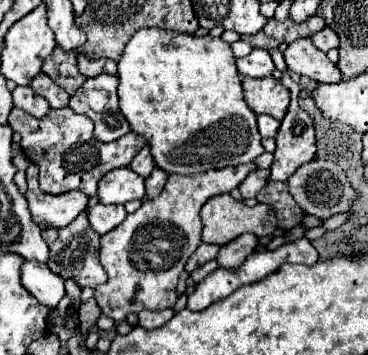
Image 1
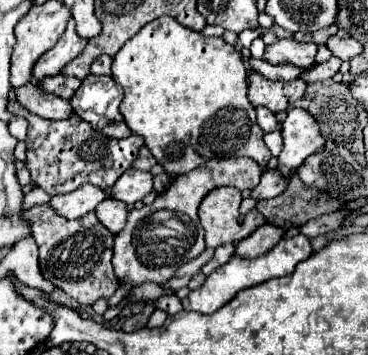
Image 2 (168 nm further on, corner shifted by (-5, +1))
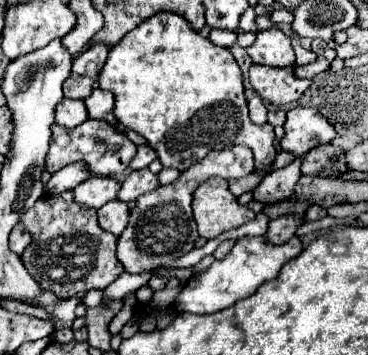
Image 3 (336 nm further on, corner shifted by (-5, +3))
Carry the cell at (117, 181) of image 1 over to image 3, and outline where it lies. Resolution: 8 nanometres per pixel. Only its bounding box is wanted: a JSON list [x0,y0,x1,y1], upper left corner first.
[118,168,160,202]

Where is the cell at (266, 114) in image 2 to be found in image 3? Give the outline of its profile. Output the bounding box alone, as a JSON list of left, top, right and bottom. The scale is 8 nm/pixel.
[246,94,268,124]

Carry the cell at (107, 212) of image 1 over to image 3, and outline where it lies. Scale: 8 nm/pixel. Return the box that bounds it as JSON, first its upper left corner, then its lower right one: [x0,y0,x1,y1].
[98,200,128,236]

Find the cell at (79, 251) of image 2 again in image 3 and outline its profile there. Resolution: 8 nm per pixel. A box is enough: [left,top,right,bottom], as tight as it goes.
[20,190,122,300]

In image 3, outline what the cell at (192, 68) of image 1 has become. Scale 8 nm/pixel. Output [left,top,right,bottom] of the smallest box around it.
[98,12,274,172]

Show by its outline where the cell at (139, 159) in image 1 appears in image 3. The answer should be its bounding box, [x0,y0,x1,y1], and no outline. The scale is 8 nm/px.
[130,144,158,170]

